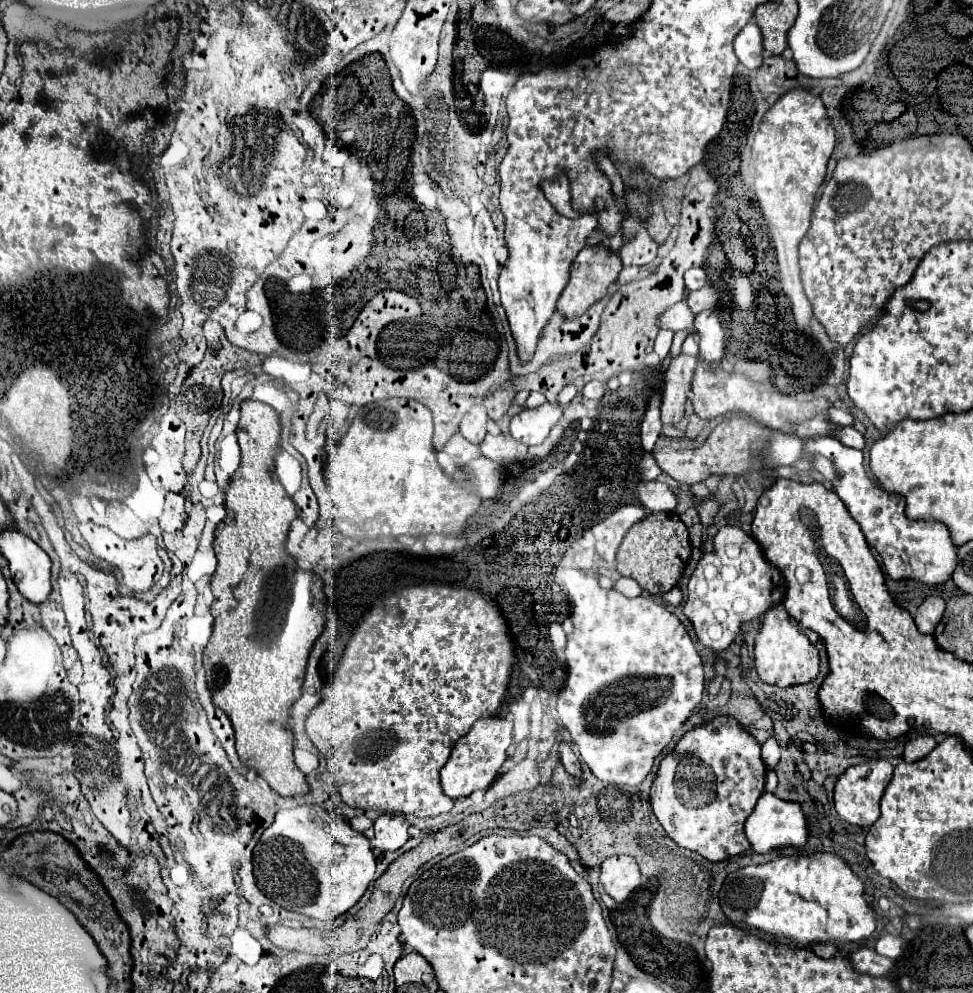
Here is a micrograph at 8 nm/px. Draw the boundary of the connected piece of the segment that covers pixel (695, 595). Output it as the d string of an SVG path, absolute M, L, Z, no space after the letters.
M720 527L714 539L714 549L714 553L706 553L700 559L690 577L684 615L692 621L704 647L722 651L738 635L740 623L762 617L768 607L784 599L786 581L774 565L766 563L754 537L746 535L740 527Z

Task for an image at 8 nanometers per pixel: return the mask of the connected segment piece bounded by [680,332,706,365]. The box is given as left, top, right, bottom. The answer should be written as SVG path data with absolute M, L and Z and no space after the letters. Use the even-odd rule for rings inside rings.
M688 332L686 335L686 339L681 345L680 353L682 355L692 355L692 357L698 357L698 365L700 363L706 363L706 361L702 361L700 359L700 337L694 332Z

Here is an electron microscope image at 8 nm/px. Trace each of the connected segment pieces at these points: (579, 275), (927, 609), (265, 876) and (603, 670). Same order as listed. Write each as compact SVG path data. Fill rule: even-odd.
M584 247L578 257L574 259L574 263L570 265L570 281L564 287L564 293L560 295L558 303L556 303L556 311L564 317L564 319L576 319L580 315L584 315L592 303L596 303L598 299L608 295L608 287L616 281L618 273L622 269L622 261L620 255L602 247Z
M928 597L916 611L916 617L914 617L914 623L918 627L920 633L926 633L926 635L932 635L942 613L944 613L944 599L940 597Z
M302 805L296 809L278 811L274 823L262 833L258 845L254 847L254 877L260 891L288 911L322 921L332 921L356 905L374 879L374 869L376 861L370 841L362 833L354 831L342 817L322 809L320 805Z
M570 573L574 577L564 581L564 589L570 601L574 631L568 635L568 679L558 695L556 711L560 723L578 745L584 763L600 781L634 787L646 779L654 759L700 703L704 691L702 659L680 619L652 597L640 595L630 599L622 593L618 595L616 589L602 589L598 579L588 573Z

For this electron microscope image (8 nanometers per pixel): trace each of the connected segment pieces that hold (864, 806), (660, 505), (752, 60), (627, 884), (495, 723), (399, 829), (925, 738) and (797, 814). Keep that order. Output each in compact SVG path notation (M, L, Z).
M884 759L866 761L862 765L848 767L838 777L836 789L834 789L834 807L840 819L844 819L850 825L858 825L858 827L874 825L874 821L880 817L880 799L884 795L884 789L890 777L892 777L892 765Z
M640 481L636 489L638 489L640 503L644 507L648 507L650 511L654 511L654 513L658 513L658 511L672 513L676 509L676 505L678 505L676 495L672 493L672 489L666 483L660 483L660 481Z
M754 21L736 35L734 51L744 67L758 69L762 65L762 31Z
M612 855L602 863L600 885L618 903L626 901L640 887L640 871L630 855Z
M490 717L490 719L480 719L472 725L468 735L464 735L460 741L456 741L452 755L448 763L442 767L442 789L450 799L458 797L468 797L472 791L478 789L488 789L490 783L496 777L496 771L502 767L506 761L506 751L512 743L512 723L500 717Z
M382 813L374 821L374 845L382 851L396 851L400 849L408 839L408 821L400 813Z
M920 735L920 737L914 737L906 743L906 749L904 749L904 761L906 763L912 763L912 761L918 761L922 757L926 757L932 747L936 747L936 739L932 735Z
M764 793L754 809L754 813L746 821L746 835L756 853L768 853L780 845L796 845L802 847L808 839L806 817L798 801L782 801L772 793Z

